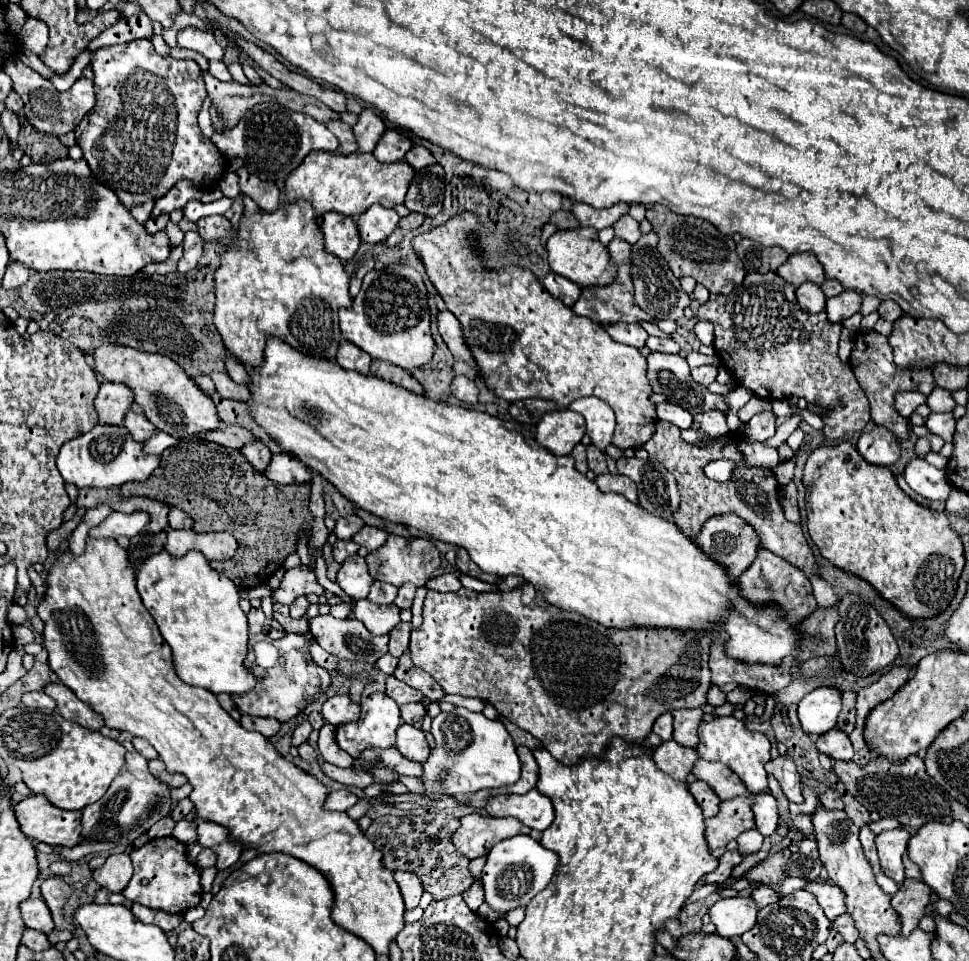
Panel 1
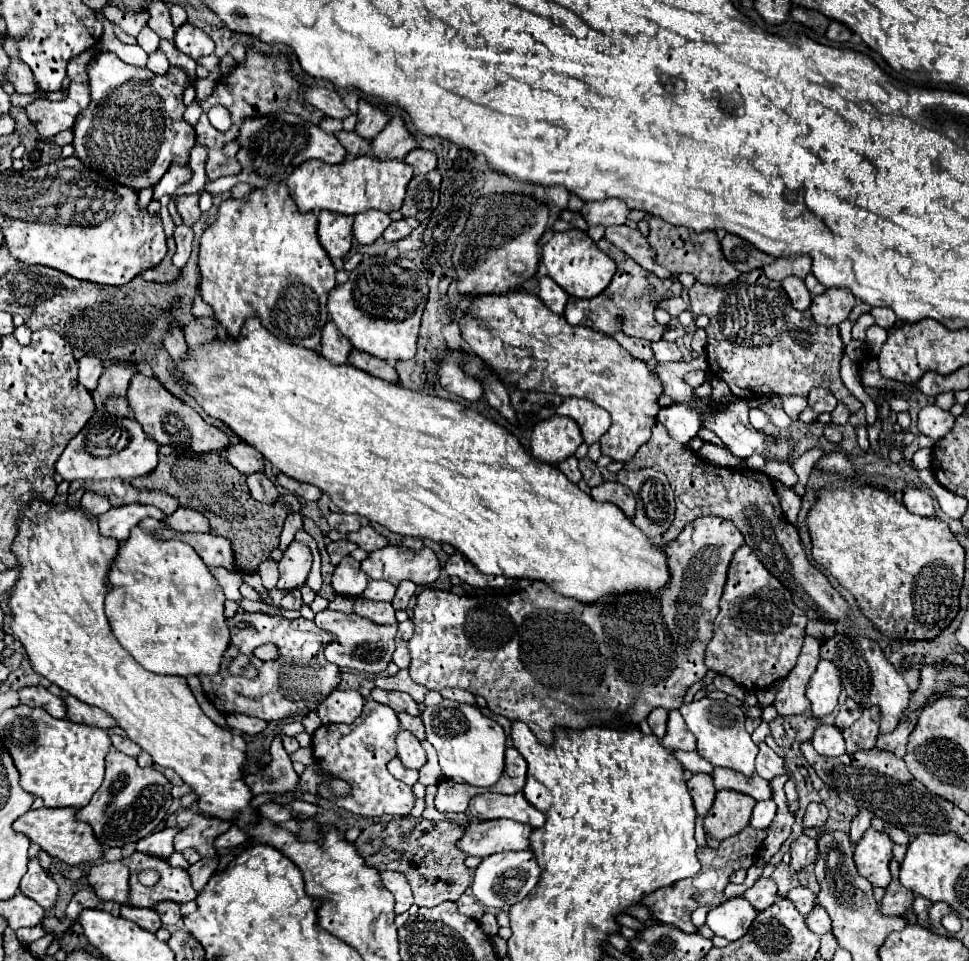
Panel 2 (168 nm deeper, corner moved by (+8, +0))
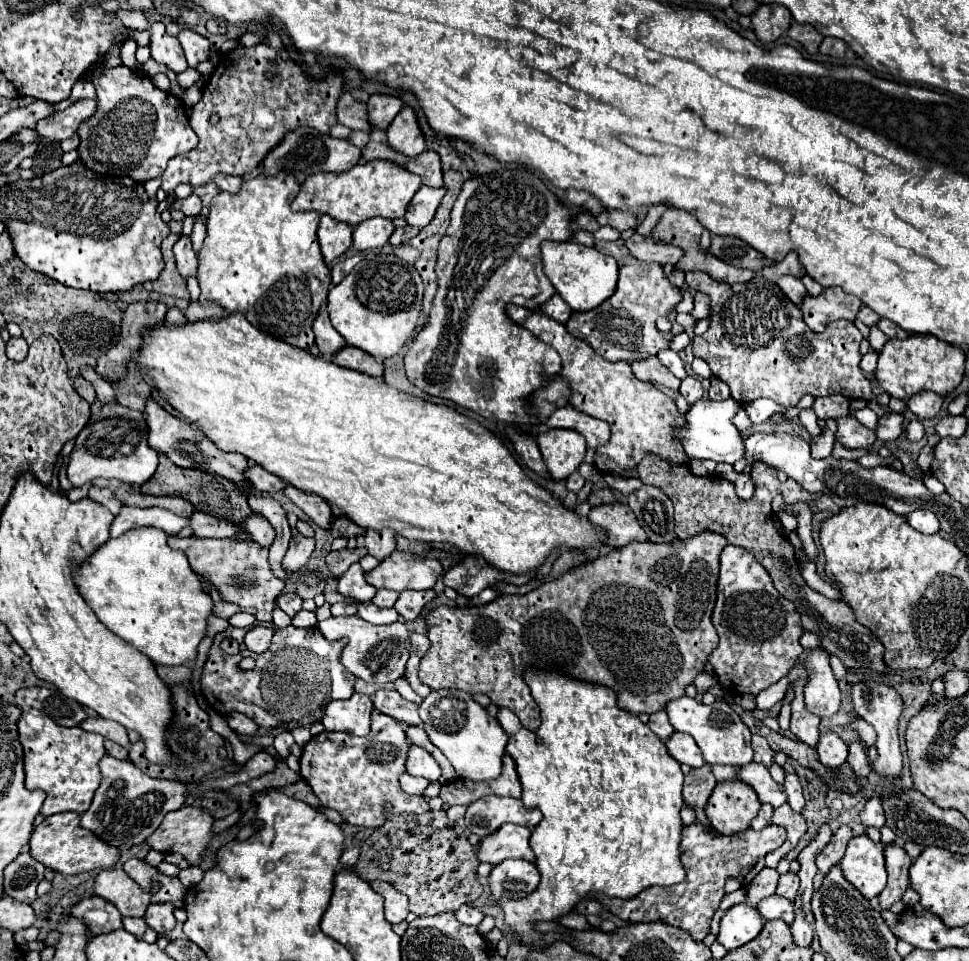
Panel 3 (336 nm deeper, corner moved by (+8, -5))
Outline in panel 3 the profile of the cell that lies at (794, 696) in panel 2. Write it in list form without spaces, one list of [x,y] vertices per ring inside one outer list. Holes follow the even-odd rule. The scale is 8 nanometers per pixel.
[[[802,691],[796,693],[794,701],[790,703],[792,705],[792,719],[790,719],[790,731],[798,737],[798,741],[810,745],[810,747],[816,747],[818,739],[820,739],[820,731],[818,731],[818,725],[820,725],[820,717],[814,717],[812,713],[806,711],[804,707],[804,699],[800,695]]]

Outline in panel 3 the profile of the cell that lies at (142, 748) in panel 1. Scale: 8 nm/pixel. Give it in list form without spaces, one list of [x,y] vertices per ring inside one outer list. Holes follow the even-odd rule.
[[[104,741],[104,747],[106,747],[106,753],[108,755],[112,755],[112,757],[116,757],[116,759],[128,759],[128,749],[124,749],[124,747],[120,747],[120,745],[116,745],[114,741]]]

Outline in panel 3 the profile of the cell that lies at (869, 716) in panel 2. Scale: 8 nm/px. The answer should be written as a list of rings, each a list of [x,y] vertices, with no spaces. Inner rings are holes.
[[[852,743],[852,747],[850,747],[850,755],[848,755],[848,759],[846,759],[846,763],[850,765],[850,769],[856,773],[856,777],[866,777],[870,771],[872,771],[872,767],[870,767],[870,763],[868,763],[868,759],[866,759],[866,749],[862,747],[862,743]]]

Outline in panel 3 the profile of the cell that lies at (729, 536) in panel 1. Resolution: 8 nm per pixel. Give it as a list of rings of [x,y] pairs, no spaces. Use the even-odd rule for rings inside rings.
[[[704,531],[702,535],[696,535],[692,539],[684,539],[684,541],[676,539],[672,543],[660,543],[660,545],[650,543],[650,541],[644,541],[644,543],[634,541],[634,543],[628,543],[628,545],[620,547],[620,549],[612,549],[606,555],[600,555],[594,561],[588,561],[580,567],[574,567],[568,573],[564,573],[560,579],[542,583],[540,587],[536,587],[536,589],[532,589],[524,595],[500,595],[492,603],[480,605],[480,607],[464,607],[464,609],[460,609],[460,607],[454,607],[454,609],[438,607],[438,609],[430,611],[430,615],[426,619],[428,639],[432,641],[432,647],[424,655],[424,659],[420,661],[420,681],[424,681],[430,689],[462,689],[462,691],[468,691],[470,695],[484,693],[492,699],[492,703],[496,707],[508,707],[510,711],[514,711],[528,731],[536,731],[538,725],[540,725],[540,721],[534,721],[534,719],[540,717],[538,715],[540,713],[538,705],[532,699],[530,687],[524,683],[524,677],[522,677],[522,671],[528,669],[528,667],[554,669],[554,671],[566,673],[566,675],[582,679],[582,681],[592,681],[592,683],[612,687],[618,693],[618,705],[624,711],[630,711],[634,715],[640,715],[640,713],[652,715],[656,711],[662,711],[668,701],[682,697],[686,685],[692,683],[694,677],[704,671],[704,663],[706,663],[710,651],[714,651],[714,647],[718,643],[718,633],[716,633],[710,617],[712,617],[712,607],[714,607],[714,601],[716,601],[716,579],[718,579],[718,567],[720,567],[718,565],[718,555],[724,549],[724,545],[728,545],[728,543],[724,543],[724,537],[722,535],[710,535],[710,531]]]

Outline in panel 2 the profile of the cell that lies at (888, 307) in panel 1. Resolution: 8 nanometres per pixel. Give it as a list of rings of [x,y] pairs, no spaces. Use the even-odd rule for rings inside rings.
[[[872,308],[870,314],[874,316],[876,324],[882,326],[882,328],[886,328],[886,330],[890,330],[890,328],[894,328],[898,324],[896,314],[892,310],[888,310],[888,308]]]

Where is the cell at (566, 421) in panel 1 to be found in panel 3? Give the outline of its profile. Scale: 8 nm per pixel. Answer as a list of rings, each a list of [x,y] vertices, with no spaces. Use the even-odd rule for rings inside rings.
[[[548,429],[540,433],[536,441],[550,475],[558,481],[568,479],[568,475],[580,467],[588,449],[586,439],[580,433],[568,429]]]

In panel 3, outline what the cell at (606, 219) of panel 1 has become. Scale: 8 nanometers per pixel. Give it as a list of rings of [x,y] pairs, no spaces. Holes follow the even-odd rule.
[[[604,211],[598,217],[600,225],[610,225],[614,229],[618,229],[620,233],[626,229],[636,229],[638,227],[638,219],[634,213],[622,213],[622,211]]]

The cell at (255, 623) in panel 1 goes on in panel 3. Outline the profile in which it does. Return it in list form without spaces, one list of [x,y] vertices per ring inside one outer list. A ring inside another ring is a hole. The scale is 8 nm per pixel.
[[[228,627],[226,631],[214,637],[214,643],[208,651],[206,665],[202,669],[202,695],[206,703],[220,715],[230,715],[232,711],[240,711],[256,721],[260,727],[278,727],[286,725],[286,729],[310,727],[320,721],[324,709],[334,699],[350,699],[354,693],[354,675],[346,671],[340,663],[340,655],[346,639],[328,641],[316,627],[298,629],[284,627],[276,629],[272,637],[272,645],[264,653],[250,653],[244,647],[246,629]],[[224,637],[232,637],[240,645],[238,655],[226,655],[220,649],[220,641]],[[242,657],[254,657],[256,667],[252,671],[240,671],[238,661]]]

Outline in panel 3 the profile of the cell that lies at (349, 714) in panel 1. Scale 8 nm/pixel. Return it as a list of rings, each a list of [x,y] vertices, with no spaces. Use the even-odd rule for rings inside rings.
[[[354,693],[346,701],[332,701],[326,707],[322,725],[326,731],[344,731],[352,735],[368,735],[370,715],[374,711],[372,699],[362,693]]]

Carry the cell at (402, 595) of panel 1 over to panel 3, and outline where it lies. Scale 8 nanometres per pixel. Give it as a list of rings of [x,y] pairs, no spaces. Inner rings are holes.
[[[426,589],[426,591],[404,591],[400,593],[398,601],[396,601],[396,611],[406,619],[406,621],[414,621],[416,617],[420,617],[422,609],[432,603],[436,599],[436,591],[434,589]]]

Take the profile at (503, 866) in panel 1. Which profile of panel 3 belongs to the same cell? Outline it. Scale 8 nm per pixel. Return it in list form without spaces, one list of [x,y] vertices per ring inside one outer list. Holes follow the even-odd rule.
[[[506,859],[496,865],[488,877],[490,899],[522,899],[540,883],[540,873],[534,863],[524,859]]]

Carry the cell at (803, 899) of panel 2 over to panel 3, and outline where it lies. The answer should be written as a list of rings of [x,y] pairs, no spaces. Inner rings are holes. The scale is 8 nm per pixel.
[[[770,895],[758,903],[758,913],[762,913],[764,919],[780,919],[782,917],[782,921],[792,923],[794,903],[788,903],[788,899],[780,899],[778,895]]]

